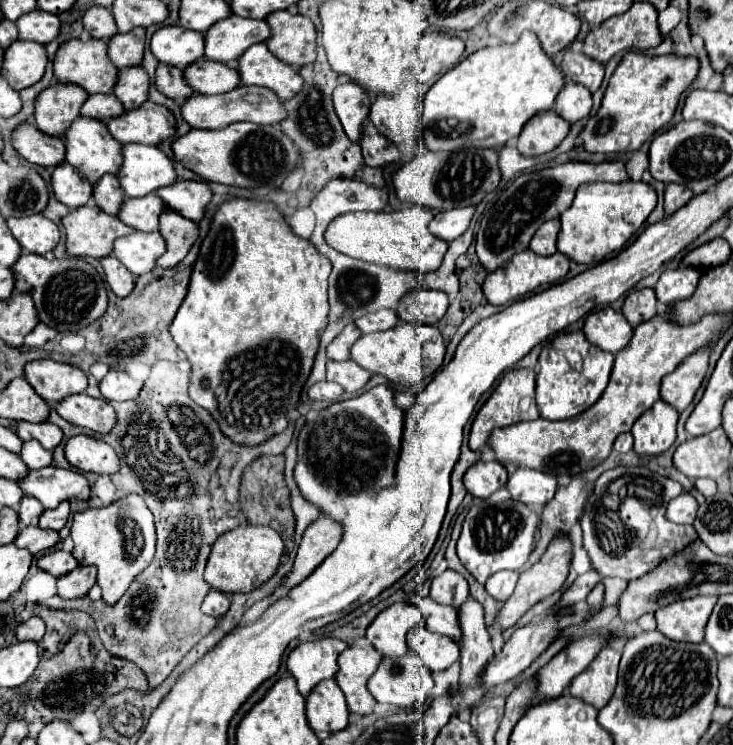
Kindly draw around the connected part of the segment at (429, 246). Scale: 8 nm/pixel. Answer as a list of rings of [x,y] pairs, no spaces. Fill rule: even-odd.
[[[412,206],[398,212],[346,212],[328,224],[324,238],[334,250],[356,260],[426,274],[440,266],[448,250],[448,242],[430,234],[428,224],[432,218],[434,212],[424,206]]]

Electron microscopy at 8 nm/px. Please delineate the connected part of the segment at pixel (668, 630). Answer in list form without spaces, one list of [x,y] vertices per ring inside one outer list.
[[[696,596],[692,600],[678,600],[656,612],[658,630],[672,640],[682,642],[702,642],[704,628],[710,618],[716,598]]]

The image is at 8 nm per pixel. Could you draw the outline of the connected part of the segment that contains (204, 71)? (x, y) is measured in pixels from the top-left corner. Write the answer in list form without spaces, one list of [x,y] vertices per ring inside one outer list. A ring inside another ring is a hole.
[[[208,58],[192,62],[188,70],[184,70],[184,80],[194,88],[194,92],[200,94],[222,94],[240,84],[236,68]]]

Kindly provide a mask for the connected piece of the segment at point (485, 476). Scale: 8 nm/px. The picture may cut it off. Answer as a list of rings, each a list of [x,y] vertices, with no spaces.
[[[478,460],[464,474],[464,486],[476,498],[490,496],[492,492],[502,488],[506,480],[508,480],[508,472],[500,462]]]

